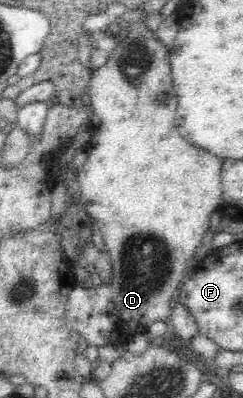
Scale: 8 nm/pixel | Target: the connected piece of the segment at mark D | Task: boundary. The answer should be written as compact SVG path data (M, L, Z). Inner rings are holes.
M130 23L124 29L124 36L117 41L117 45L109 54L108 61L99 68L92 70L91 79L87 89L91 95L92 119L87 126L87 131L92 140L84 147L88 154L88 161L81 167L82 173L78 173L78 183L81 189L79 201L88 216L93 217L98 224L101 234L101 243L107 249L109 259L109 279L104 280L101 285L82 287L82 283L75 284L68 292L66 309L63 313L64 328L77 331L80 338L89 347L101 348L103 345L120 346L127 344L132 335L143 333L148 326L157 321L167 322L173 306L177 301L180 285L187 279L188 263L196 255L198 247L202 245L202 237L210 230L210 217L212 213L219 210L222 203L222 180L221 167L223 160L210 152L196 147L190 143L184 143L180 139L176 127L174 127L174 115L176 115L176 99L174 99L174 87L172 87L172 75L170 75L170 61L168 61L168 50L157 40L154 33L146 28L144 23Z

